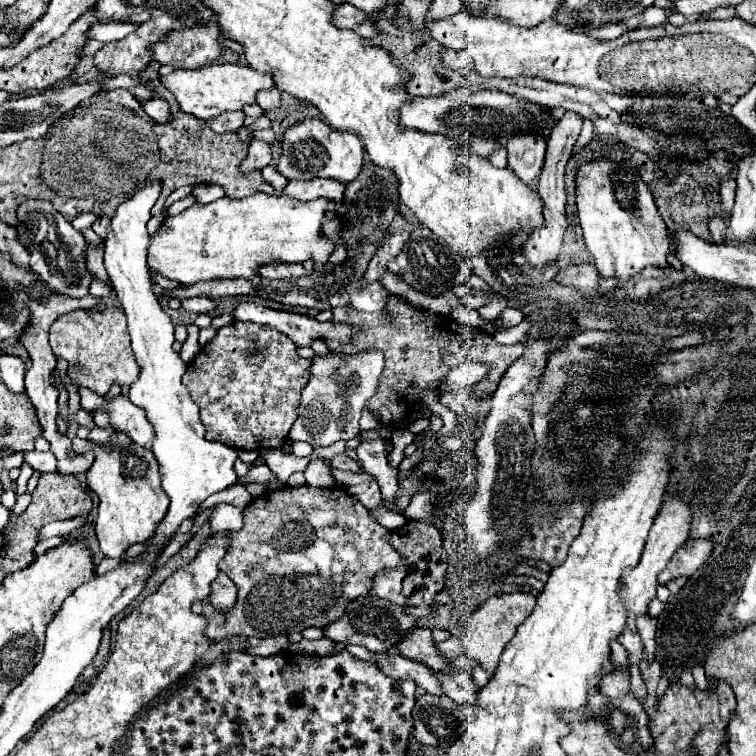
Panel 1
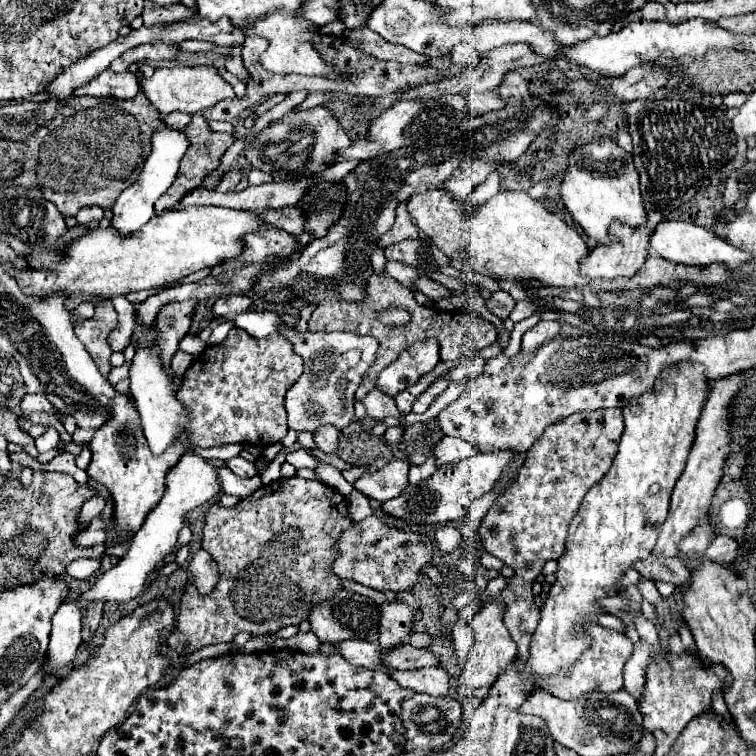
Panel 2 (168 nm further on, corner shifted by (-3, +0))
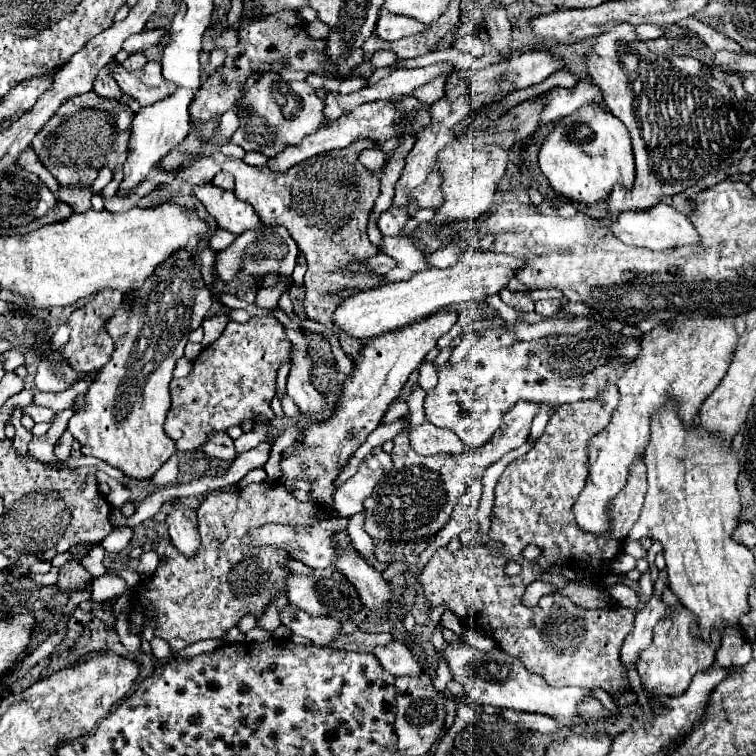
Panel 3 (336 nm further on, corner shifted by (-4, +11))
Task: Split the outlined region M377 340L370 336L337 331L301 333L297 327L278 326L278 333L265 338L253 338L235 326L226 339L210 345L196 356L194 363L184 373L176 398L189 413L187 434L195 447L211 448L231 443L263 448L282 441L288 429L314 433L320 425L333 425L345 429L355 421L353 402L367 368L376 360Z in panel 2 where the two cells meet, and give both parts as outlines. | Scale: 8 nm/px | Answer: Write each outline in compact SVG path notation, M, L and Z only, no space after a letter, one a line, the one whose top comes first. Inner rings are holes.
M287 324L278 326L278 334L287 338L293 352L302 358L303 372L293 386L285 392L286 423L298 434L300 431L314 433L320 425L333 425L345 429L355 421L353 402L367 368L376 360L377 340L370 336L354 335L337 331L301 333L297 327Z
M235 326L226 339L217 345L210 345L196 356L194 363L184 373L181 388L176 398L183 403L189 413L187 434L195 447L211 448L231 443L263 448L282 441L290 429L286 423L285 392L300 379L303 372L302 358L293 352L287 338L273 333L265 338L253 338L243 329Z

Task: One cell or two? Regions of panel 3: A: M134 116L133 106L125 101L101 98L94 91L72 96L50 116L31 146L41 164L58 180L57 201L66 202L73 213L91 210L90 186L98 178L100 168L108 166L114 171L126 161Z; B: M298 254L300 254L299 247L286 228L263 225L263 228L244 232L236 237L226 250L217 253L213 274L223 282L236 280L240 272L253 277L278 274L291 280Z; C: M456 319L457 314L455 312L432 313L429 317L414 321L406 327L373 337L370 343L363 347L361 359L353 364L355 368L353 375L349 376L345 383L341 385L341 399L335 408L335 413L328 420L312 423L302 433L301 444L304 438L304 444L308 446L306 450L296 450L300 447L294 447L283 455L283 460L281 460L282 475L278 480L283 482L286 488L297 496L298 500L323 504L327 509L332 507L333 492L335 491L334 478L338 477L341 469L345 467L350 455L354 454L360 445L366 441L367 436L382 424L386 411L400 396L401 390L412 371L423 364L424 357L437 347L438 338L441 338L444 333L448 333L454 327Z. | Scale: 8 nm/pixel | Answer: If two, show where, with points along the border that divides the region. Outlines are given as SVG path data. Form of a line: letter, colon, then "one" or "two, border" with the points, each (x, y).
A: two, border (89, 186), (75, 184), (60, 187)
B: one
C: one

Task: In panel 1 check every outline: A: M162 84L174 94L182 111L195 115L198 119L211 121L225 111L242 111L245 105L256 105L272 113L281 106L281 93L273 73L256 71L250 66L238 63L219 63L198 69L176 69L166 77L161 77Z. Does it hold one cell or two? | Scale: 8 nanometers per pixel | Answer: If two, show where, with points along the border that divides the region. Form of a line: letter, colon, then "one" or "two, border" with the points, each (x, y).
A: two, border (276, 87), (269, 90), (264, 88), (260, 90), (255, 95), (257, 103)

